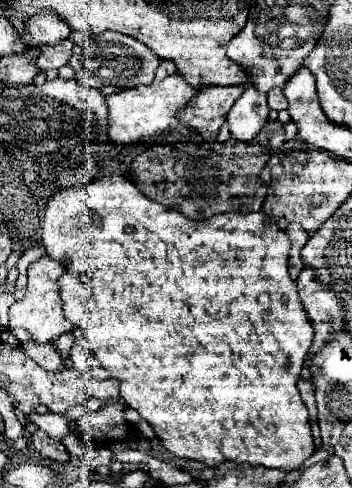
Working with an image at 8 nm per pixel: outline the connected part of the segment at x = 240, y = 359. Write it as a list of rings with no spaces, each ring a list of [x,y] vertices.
[[[113,174],[93,180],[83,188],[59,190],[49,200],[49,206],[45,210],[41,239],[47,256],[61,262],[67,270],[67,274],[63,276],[61,292],[61,298],[65,302],[65,316],[77,328],[81,328],[83,340],[101,362],[101,366],[121,382],[119,390],[125,404],[137,410],[141,418],[145,418],[153,426],[155,434],[161,438],[169,452],[179,458],[199,460],[207,466],[233,460],[237,464],[247,462],[251,466],[279,468],[285,472],[297,470],[303,460],[315,452],[309,428],[309,412],[297,390],[297,378],[301,376],[303,358],[309,352],[313,340],[313,328],[303,310],[303,304],[299,302],[297,284],[289,278],[287,272],[287,256],[291,248],[289,238],[283,236],[279,228],[273,228],[271,220],[267,220],[263,212],[227,212],[209,220],[191,220],[177,210],[167,210],[165,206],[151,202],[127,176]]]

